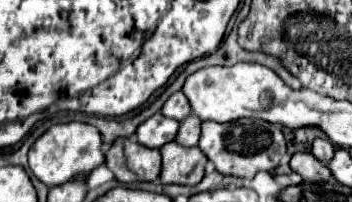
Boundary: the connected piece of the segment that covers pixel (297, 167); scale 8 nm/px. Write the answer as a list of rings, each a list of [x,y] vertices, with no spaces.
[[[293,154],[291,156],[291,168],[303,176],[303,180],[311,180],[311,182],[325,182],[331,180],[331,172],[325,164],[321,164],[315,156],[311,154]]]

